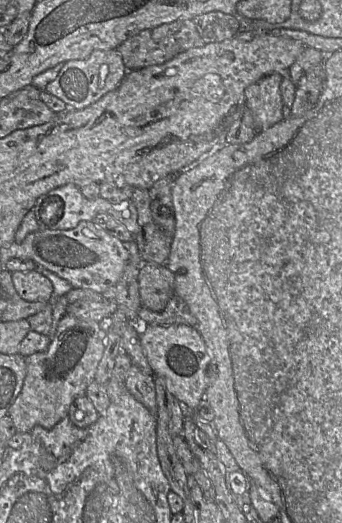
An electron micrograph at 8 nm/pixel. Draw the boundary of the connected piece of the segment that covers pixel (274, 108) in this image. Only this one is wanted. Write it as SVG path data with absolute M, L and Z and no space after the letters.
M267 75L245 89L246 108L252 115L256 131L266 130L288 114L283 104L280 86L284 75Z

